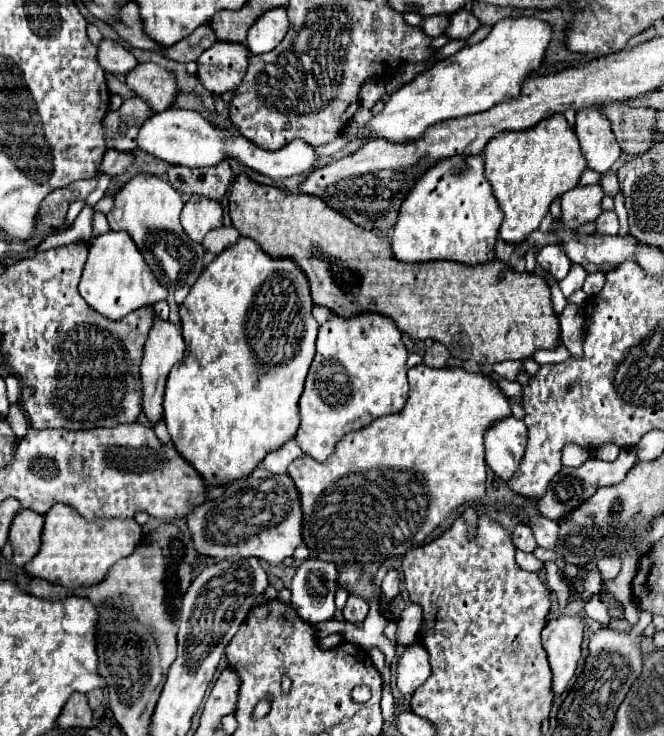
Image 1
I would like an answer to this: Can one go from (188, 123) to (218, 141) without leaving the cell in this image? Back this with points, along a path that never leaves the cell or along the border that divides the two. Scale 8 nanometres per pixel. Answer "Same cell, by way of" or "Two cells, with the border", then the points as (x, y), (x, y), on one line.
Same cell, by way of (194, 122)

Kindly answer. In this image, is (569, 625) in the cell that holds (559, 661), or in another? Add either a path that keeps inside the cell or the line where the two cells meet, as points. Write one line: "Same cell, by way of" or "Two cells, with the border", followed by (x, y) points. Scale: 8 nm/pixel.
Same cell, by way of (571, 643)

